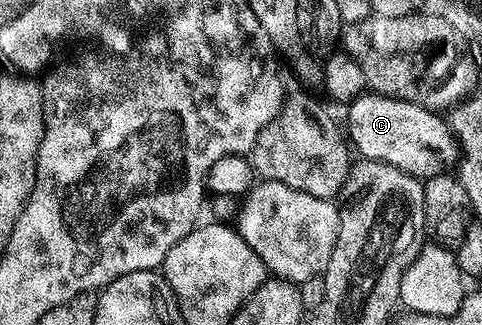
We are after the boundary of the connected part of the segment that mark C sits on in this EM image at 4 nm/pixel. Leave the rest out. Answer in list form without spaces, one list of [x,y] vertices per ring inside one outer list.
[[[367,91],[349,102],[347,109],[350,110],[346,113],[344,129],[349,144],[359,158],[388,163],[410,177],[419,179],[445,174],[453,159],[455,162],[453,134],[450,133],[449,126],[438,119],[437,112],[373,91]]]

